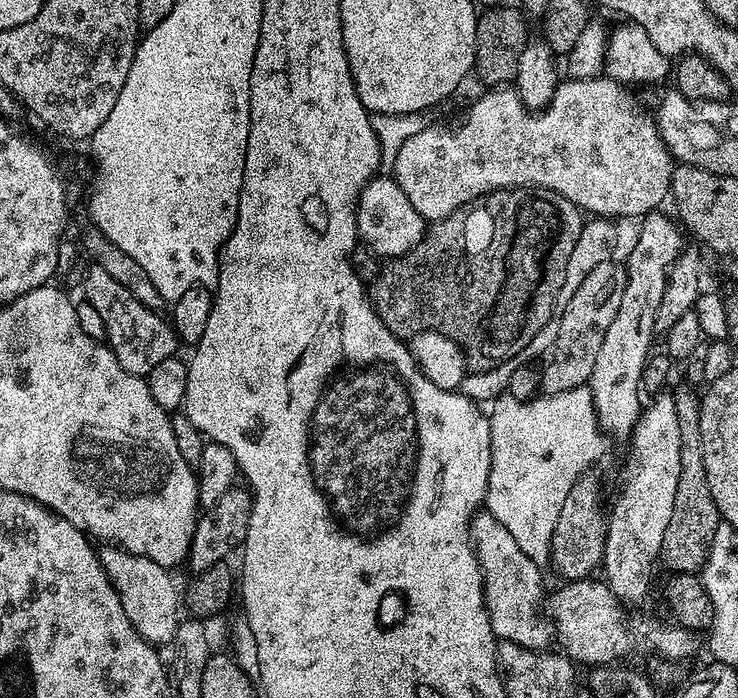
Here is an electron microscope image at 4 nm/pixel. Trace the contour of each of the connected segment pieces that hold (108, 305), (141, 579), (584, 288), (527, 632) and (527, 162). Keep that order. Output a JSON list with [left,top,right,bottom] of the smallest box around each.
[[82,266,178,378],[98,546,182,646],[539,259,627,396],[468,510,556,652],[390,74,674,222]]

